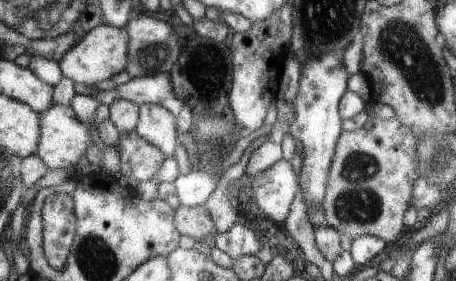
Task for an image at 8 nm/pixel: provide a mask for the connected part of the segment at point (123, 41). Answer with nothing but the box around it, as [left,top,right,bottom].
[60,25,129,86]

